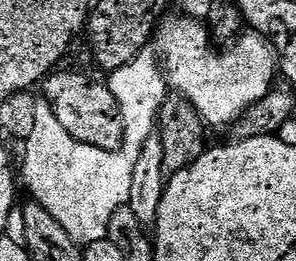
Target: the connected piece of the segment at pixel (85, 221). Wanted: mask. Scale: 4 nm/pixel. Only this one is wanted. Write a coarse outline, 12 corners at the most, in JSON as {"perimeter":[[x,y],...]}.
{"perimeter":[[158,53],[107,80],[118,152],[87,146],[44,98],[25,184],[79,245],[109,235],[167,103]]}

